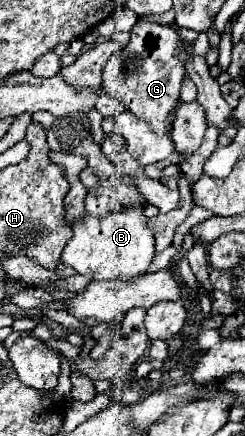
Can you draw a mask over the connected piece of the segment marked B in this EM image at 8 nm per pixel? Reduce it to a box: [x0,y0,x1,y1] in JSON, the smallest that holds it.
[61,208,155,282]

